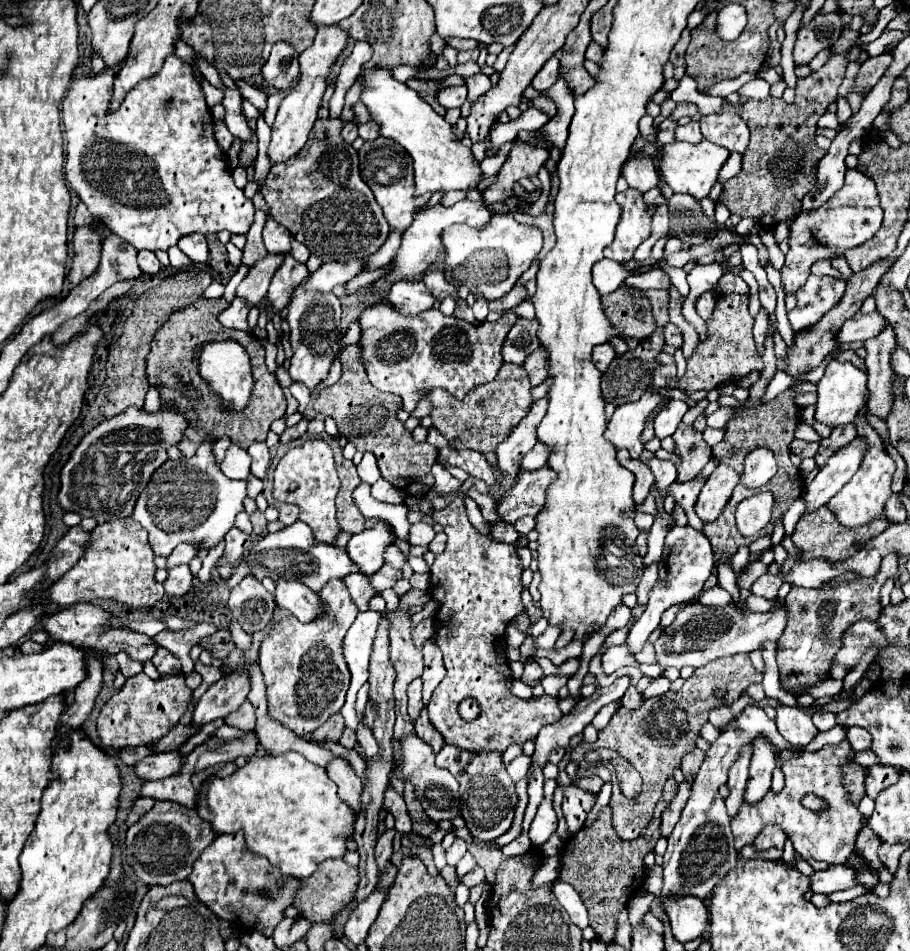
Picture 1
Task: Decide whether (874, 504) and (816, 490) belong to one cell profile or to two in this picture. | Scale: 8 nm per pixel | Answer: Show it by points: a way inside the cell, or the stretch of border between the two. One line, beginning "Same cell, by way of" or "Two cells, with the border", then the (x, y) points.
Two cells, with the border (827, 506), (828, 502), (844, 487), (844, 484), (860, 469), (864, 454), (867, 452), (867, 443), (864, 439), (857, 437)

